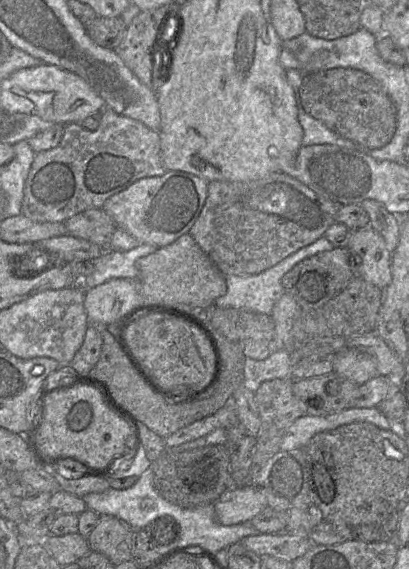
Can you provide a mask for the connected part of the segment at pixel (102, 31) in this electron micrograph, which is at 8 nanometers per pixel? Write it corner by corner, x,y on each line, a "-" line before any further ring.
97,16
85,25
85,29
96,44
115,50
126,35
127,25
121,16

